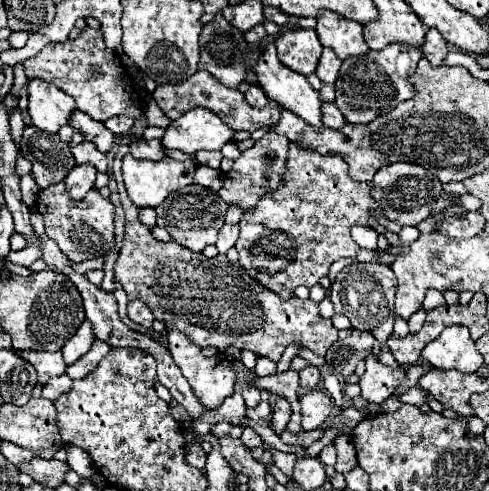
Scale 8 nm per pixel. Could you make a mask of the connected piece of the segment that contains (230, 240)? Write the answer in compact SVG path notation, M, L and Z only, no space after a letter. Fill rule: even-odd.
M223 225L219 231L219 237L217 237L219 253L227 253L235 245L237 235L239 235L239 225Z

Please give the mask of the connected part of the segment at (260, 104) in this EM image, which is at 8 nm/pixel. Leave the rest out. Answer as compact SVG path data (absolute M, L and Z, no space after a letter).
M251 85L251 87L247 89L247 93L245 93L245 99L247 99L253 107L257 107L257 109L263 109L263 107L267 107L267 103L271 103L271 101L267 99L267 95L259 89L259 85Z

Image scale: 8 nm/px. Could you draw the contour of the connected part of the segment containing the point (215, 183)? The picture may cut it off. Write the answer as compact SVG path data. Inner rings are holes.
M199 165L199 167L197 167L197 171L195 171L195 179L193 179L193 183L203 185L203 187L211 187L211 189L219 191L219 189L221 189L221 185L223 185L223 179L225 179L225 175L223 175L221 171L207 169L207 167Z

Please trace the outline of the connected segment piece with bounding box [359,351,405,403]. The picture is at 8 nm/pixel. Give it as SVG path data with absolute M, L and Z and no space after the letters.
M369 351L365 357L365 375L359 379L361 397L369 403L383 403L387 397L395 393L395 389L405 381L405 369L393 369L381 365L373 353Z

